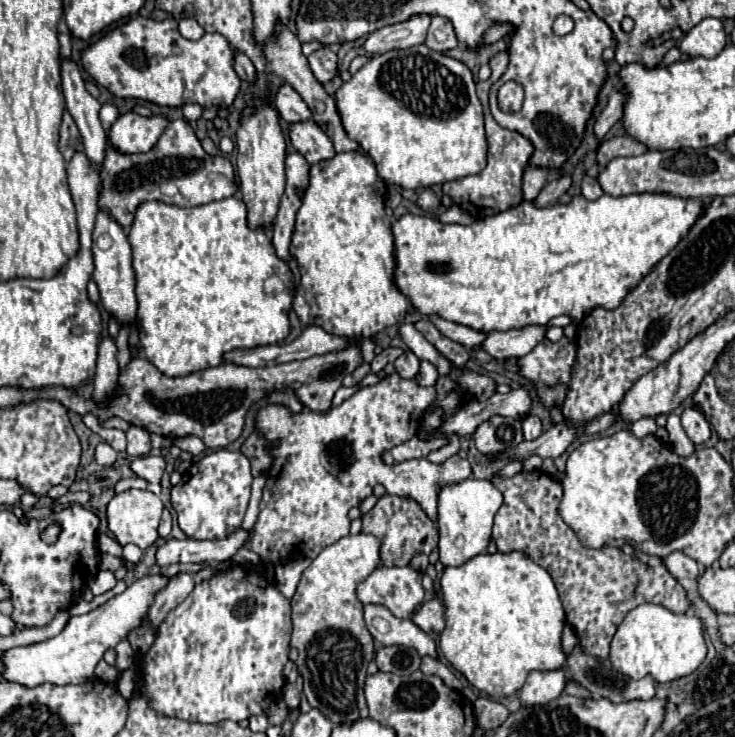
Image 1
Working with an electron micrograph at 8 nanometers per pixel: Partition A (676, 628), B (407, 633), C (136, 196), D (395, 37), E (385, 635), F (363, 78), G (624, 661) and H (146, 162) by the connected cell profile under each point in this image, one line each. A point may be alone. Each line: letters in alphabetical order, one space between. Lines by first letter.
A G
B E
C H
D
F

